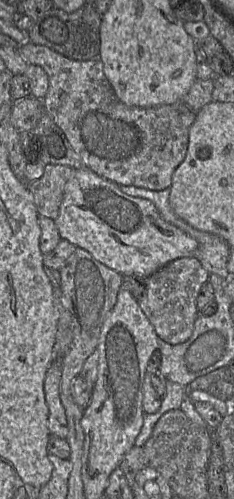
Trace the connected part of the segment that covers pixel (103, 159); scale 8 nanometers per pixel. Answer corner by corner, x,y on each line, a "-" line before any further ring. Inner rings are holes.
27,42
20,46
20,53
28,64
44,69
49,87
42,99
46,113
61,129
83,168
117,185
135,186
153,191
171,187
175,169
185,159
189,130
196,119
196,112
184,103
158,105
148,108
131,107
122,103
114,93
103,72
100,59
75,61
43,45

